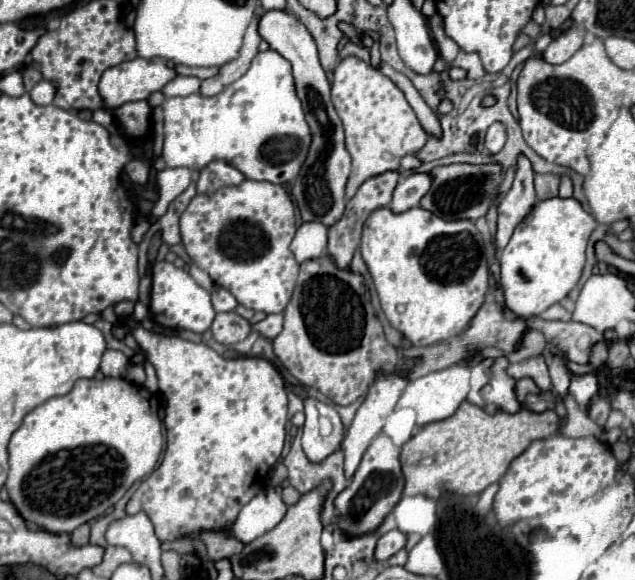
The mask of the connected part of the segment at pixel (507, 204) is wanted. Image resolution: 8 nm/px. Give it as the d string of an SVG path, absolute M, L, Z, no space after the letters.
M520 155L518 157L518 171L516 179L508 191L508 195L502 199L498 207L498 225L496 225L496 247L498 251L508 245L514 229L518 223L534 209L536 205L536 193L534 193L534 173L530 167L530 161Z

